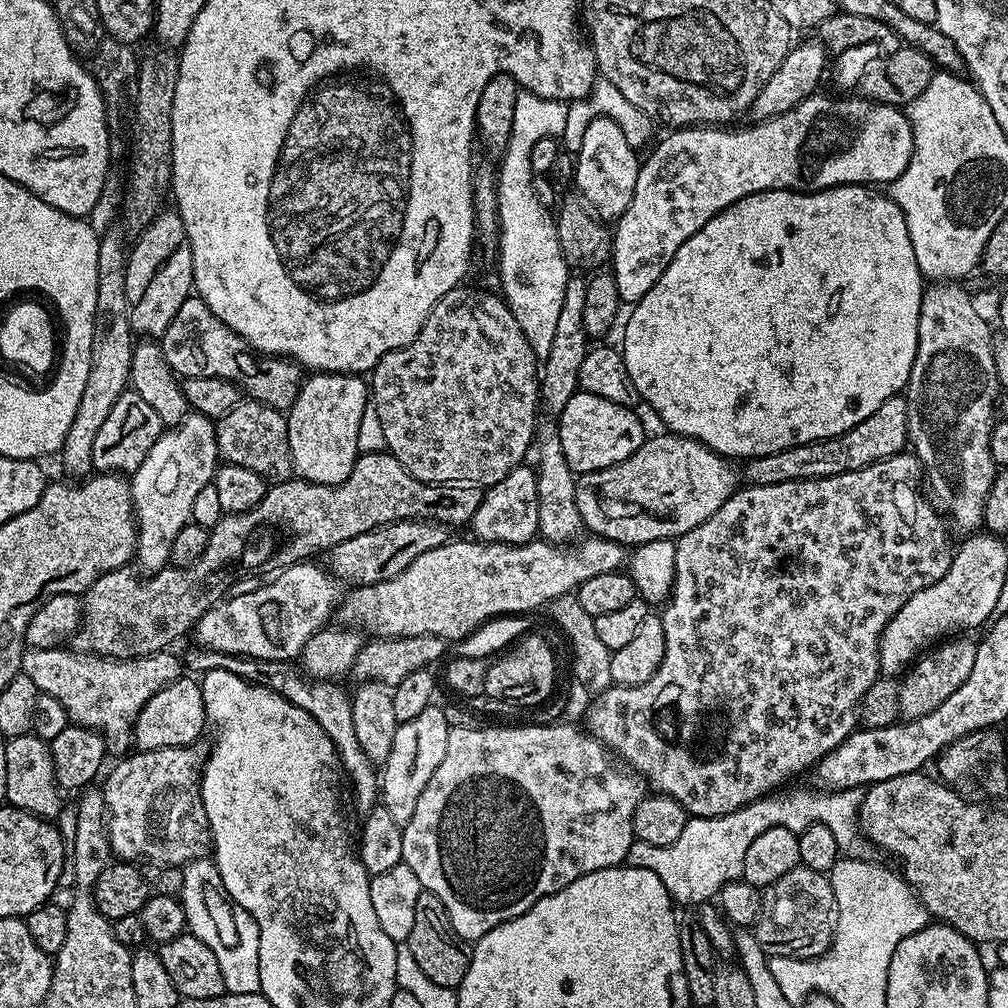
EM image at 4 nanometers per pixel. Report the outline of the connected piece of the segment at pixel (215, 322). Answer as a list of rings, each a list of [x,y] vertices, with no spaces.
[[[192,294],[174,314],[174,322],[166,326],[158,340],[166,362],[180,378],[226,378],[239,386],[247,399],[287,413],[300,393],[302,369],[295,360],[283,356],[266,356],[257,352],[226,322],[222,322],[199,296]]]

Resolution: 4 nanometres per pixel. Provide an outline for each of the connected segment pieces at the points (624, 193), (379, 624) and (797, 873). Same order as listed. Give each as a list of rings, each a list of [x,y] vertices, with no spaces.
[[[592,116],[586,126],[585,138],[579,152],[575,153],[576,160],[576,188],[585,204],[596,213],[597,217],[604,222],[615,222],[622,214],[626,214],[626,206],[630,206],[630,198],[634,198],[634,186],[638,182],[640,173],[641,157],[637,149],[626,142],[622,129],[618,124],[606,116]]]
[[[591,534],[577,539],[571,546],[548,543],[537,538],[529,544],[486,544],[475,539],[449,539],[448,543],[434,550],[426,550],[414,558],[402,574],[394,574],[386,582],[362,584],[351,589],[338,605],[338,620],[341,625],[362,629],[373,637],[417,636],[430,634],[445,642],[457,642],[470,635],[480,625],[500,616],[531,613],[531,608],[551,605],[560,596],[567,596],[586,578],[594,574],[610,574],[621,571],[626,564],[625,545],[613,540],[603,540]]]
[[[803,866],[784,874],[776,888],[776,896],[767,897],[754,931],[769,957],[789,956],[812,960],[821,956],[832,944],[836,899],[827,875]]]

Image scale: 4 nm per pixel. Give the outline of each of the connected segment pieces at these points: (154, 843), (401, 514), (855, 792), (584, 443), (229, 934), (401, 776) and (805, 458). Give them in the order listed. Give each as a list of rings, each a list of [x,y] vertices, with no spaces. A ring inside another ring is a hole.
[[[199,747],[163,748],[142,752],[133,751],[107,773],[108,781],[102,784],[104,805],[108,807],[108,837],[113,857],[124,862],[147,862],[165,866],[183,866],[201,859],[210,848],[210,833],[204,803],[200,797],[202,752]]]
[[[385,450],[383,452],[362,452],[357,456],[354,462],[354,470],[350,470],[350,478],[346,478],[346,482],[341,484],[312,484],[309,480],[301,480],[293,478],[291,480],[283,480],[281,484],[272,484],[269,487],[268,493],[262,498],[262,502],[258,502],[258,506],[254,506],[249,512],[239,512],[238,514],[223,515],[220,521],[215,524],[209,531],[209,541],[206,542],[205,552],[194,561],[188,568],[175,568],[165,566],[158,572],[151,573],[148,580],[139,580],[134,573],[131,572],[131,567],[125,566],[102,574],[102,578],[98,578],[98,582],[94,582],[88,591],[82,596],[82,615],[80,617],[80,628],[76,635],[72,637],[70,644],[75,651],[81,654],[91,654],[93,656],[113,656],[116,660],[129,660],[130,658],[138,658],[146,654],[154,654],[155,652],[163,652],[172,643],[175,642],[179,636],[184,636],[193,631],[196,623],[202,618],[202,614],[206,614],[213,606],[225,595],[224,588],[228,588],[232,584],[232,579],[235,576],[248,576],[251,572],[268,572],[267,574],[275,573],[282,568],[289,568],[292,564],[298,564],[309,559],[311,552],[327,553],[334,546],[338,546],[346,538],[358,538],[358,534],[369,532],[375,528],[379,528],[381,524],[392,524],[395,520],[433,520],[439,524],[447,524],[455,526],[455,524],[467,525],[471,521],[474,510],[478,510],[478,506],[482,502],[484,492],[479,487],[471,484],[427,484],[418,478],[414,478],[402,466],[402,462],[398,462],[398,458],[394,458],[392,453]]]
[[[861,789],[820,790],[817,793],[817,796],[812,792],[792,792],[786,796],[769,794],[725,816],[693,816],[686,822],[686,830],[682,830],[680,837],[665,848],[655,848],[650,846],[650,842],[633,839],[627,867],[654,870],[677,905],[699,906],[711,901],[724,884],[743,877],[744,859],[746,850],[750,850],[750,842],[774,826],[799,834],[806,830],[806,826],[821,824],[834,833],[834,839],[845,857],[867,857],[870,845],[858,823]]]
[[[576,391],[570,402],[566,402],[566,410],[562,410],[558,417],[562,453],[572,471],[583,474],[609,468],[637,452],[644,445],[646,431],[636,414],[631,408],[598,398],[598,394]]]
[[[196,896],[192,908],[184,908],[188,930],[206,942],[221,967],[225,991],[236,994],[256,993],[260,989],[258,978],[258,930],[253,916],[244,909],[237,909],[231,901],[216,900],[216,896]]]
[[[440,706],[422,710],[422,714],[410,718],[410,722],[396,725],[394,746],[390,746],[390,758],[382,765],[382,771],[378,776],[379,799],[383,808],[390,810],[394,822],[400,825],[410,822],[414,806],[418,806],[418,798],[422,790],[426,790],[426,782],[430,782],[430,774],[434,774],[434,770],[438,770],[438,762],[446,758],[448,730],[446,717]]]
[[[903,395],[890,397],[870,418],[858,422],[850,430],[838,434],[834,438],[826,438],[818,442],[810,442],[802,446],[794,446],[790,450],[778,450],[778,454],[766,454],[747,461],[742,468],[749,485],[774,486],[778,482],[794,482],[795,480],[817,480],[830,478],[838,474],[846,474],[854,470],[862,470],[879,460],[885,460],[905,451],[908,444],[908,401]]]

